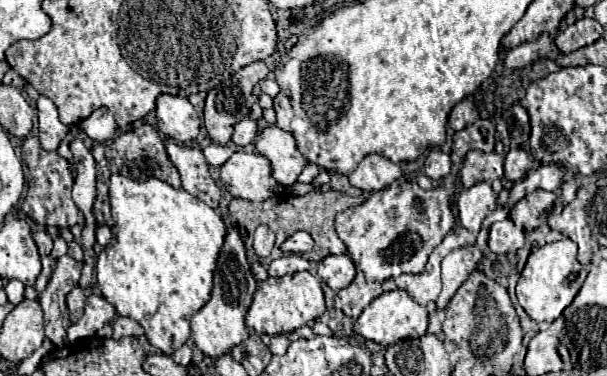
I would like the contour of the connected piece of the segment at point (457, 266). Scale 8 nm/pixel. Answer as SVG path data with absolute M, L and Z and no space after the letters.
M486 218L472 246L456 248L442 260L442 294L436 300L438 308L444 308L448 300L456 294L456 290L466 282L470 272L478 268L478 262L482 260L484 250L488 246L490 226L492 226L492 218Z

